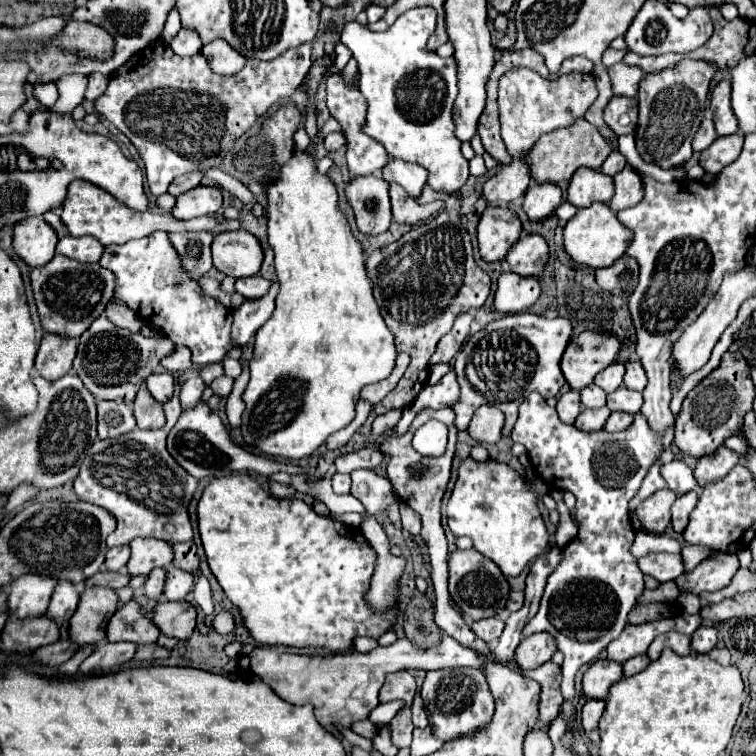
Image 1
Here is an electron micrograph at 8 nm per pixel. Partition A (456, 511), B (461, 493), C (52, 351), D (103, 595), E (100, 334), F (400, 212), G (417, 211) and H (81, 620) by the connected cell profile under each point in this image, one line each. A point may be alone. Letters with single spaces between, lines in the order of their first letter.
A B
C
D H
E
F G

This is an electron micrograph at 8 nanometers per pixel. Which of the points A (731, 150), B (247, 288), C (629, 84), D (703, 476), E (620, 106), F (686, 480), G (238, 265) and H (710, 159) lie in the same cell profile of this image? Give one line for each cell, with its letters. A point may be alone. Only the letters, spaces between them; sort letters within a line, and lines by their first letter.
A H
B
C
D
E
F
G

